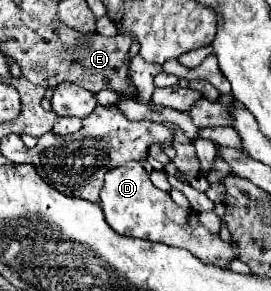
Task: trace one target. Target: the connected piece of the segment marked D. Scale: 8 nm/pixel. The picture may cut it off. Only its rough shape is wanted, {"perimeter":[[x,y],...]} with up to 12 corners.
{"perimeter":[[141,162],[105,174],[101,208],[117,234],[185,248],[223,270],[239,258],[155,188]]}

